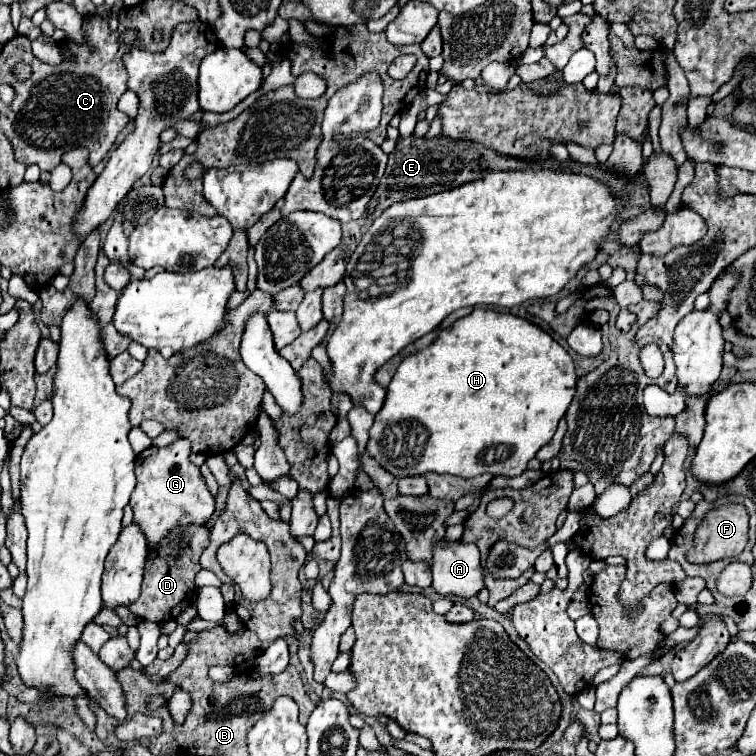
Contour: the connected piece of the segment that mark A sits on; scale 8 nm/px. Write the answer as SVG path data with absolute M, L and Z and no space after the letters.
M437 542L433 552L433 588L439 596L477 596L483 588L481 554L475 544Z

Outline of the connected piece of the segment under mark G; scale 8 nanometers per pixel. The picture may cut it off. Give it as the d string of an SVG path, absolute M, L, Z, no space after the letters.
M181 438L165 448L147 448L135 460L135 474L137 486L131 494L131 508L133 508L133 522L141 526L141 532L147 538L149 552L155 552L161 538L169 534L175 526L189 526L189 524L207 524L213 510L215 500L207 490L207 484L201 476L201 470L189 460L189 440Z

